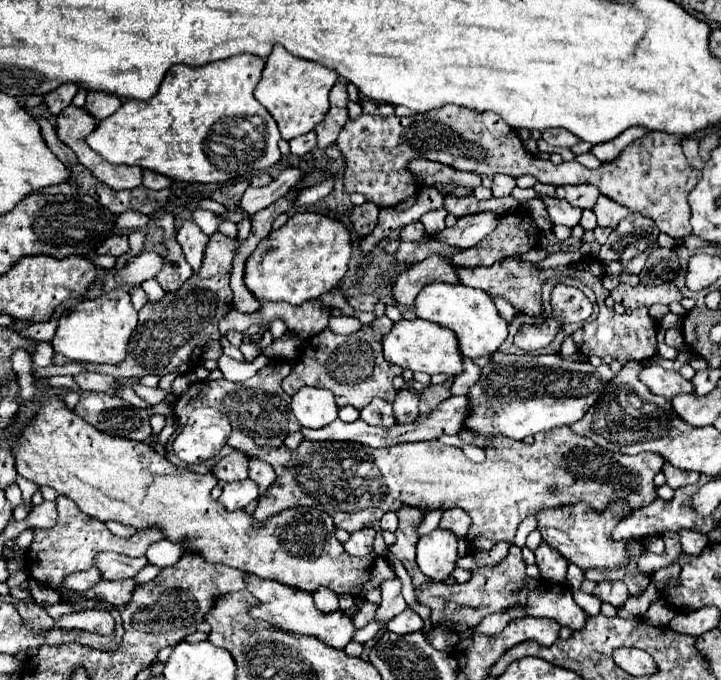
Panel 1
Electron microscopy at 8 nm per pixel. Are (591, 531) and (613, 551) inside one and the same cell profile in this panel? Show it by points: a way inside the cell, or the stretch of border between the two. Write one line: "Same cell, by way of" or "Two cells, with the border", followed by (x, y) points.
Same cell, by way of (600, 540)

